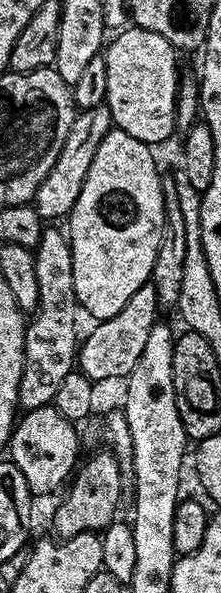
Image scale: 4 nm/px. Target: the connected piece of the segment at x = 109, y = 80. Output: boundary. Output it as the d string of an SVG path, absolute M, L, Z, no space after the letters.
M131 25L114 39L109 39L104 50L106 60L106 100L111 123L117 129L136 136L147 146L157 147L157 142L166 142L176 134L174 109L178 95L178 58L174 46L164 36Z

